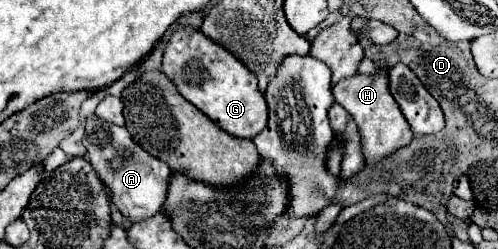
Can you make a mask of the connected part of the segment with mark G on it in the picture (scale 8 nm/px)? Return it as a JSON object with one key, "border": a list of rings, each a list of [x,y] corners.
{"border":[[[190,25],[174,29],[164,49],[162,71],[176,83],[180,95],[212,117],[216,125],[236,137],[254,139],[266,127],[266,101],[258,89],[258,79],[222,45],[208,39]]]}

